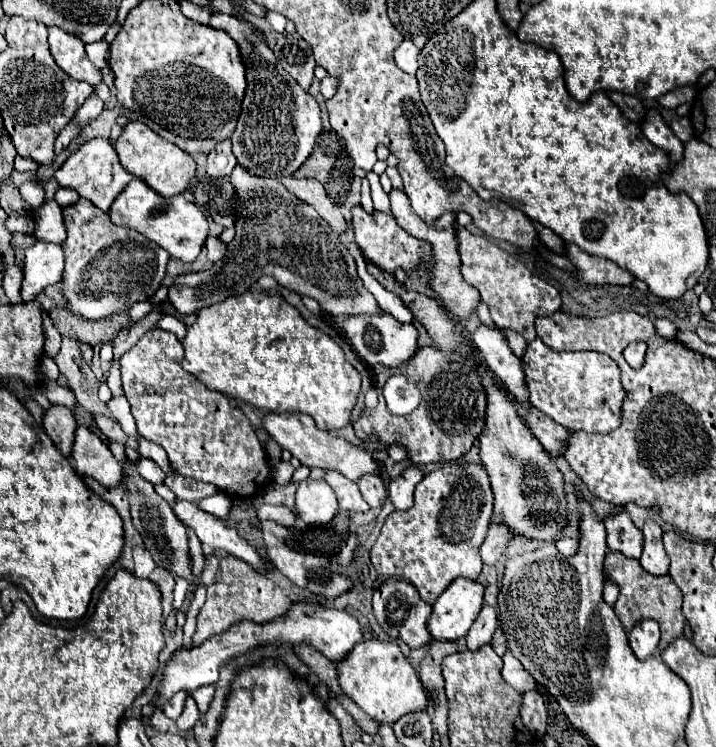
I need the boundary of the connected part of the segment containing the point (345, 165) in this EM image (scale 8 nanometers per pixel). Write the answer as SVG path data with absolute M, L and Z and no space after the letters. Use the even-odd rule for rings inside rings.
M323 131L319 135L311 157L303 163L295 177L317 179L325 187L327 195L337 205L343 205L341 201L345 201L353 183L353 163L335 131Z

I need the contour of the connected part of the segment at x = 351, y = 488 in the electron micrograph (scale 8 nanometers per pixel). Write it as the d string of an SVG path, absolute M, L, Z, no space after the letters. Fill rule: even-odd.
M327 471L325 473L325 481L333 487L337 501L339 501L339 511L347 511L347 513L357 513L357 511L367 511L367 503L361 497L361 491L357 487L357 483L349 481L347 477L343 477L337 471Z

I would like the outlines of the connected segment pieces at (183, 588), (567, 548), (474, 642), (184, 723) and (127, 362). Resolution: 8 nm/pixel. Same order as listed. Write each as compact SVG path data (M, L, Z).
M180 577L175 584L173 591L173 611L179 612L186 599L189 583Z
M561 537L555 541L557 549L565 555L565 557L571 557L575 555L575 547L579 547L579 541L577 539L571 539L571 537Z
M489 605L481 607L481 611L479 611L475 623L473 623L473 627L469 629L469 633L467 633L467 637L465 637L465 639L467 639L467 649L477 651L481 645L487 645L487 643L491 641L493 633L495 633L497 625L499 625L499 623L497 623L495 609L489 607Z
M189 697L189 699L187 699L187 705L185 705L185 711L183 711L181 717L177 719L177 727L179 727L181 731L189 731L189 729L193 729L193 725L195 725L197 719L199 719L199 709L197 709L195 701Z
M151 329L121 357L123 391L131 403L137 431L167 451L169 463L179 475L211 483L227 495L257 497L267 483L273 483L273 473L249 419L241 409L233 409L223 393L207 391L191 373L183 371L181 359L181 341L159 329Z

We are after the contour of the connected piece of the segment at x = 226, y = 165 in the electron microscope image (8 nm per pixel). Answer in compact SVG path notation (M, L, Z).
M219 141L215 145L215 149L209 153L209 163L207 163L207 173L211 177L223 177L223 175L231 175L231 171L235 169L237 159L231 153L231 141Z

